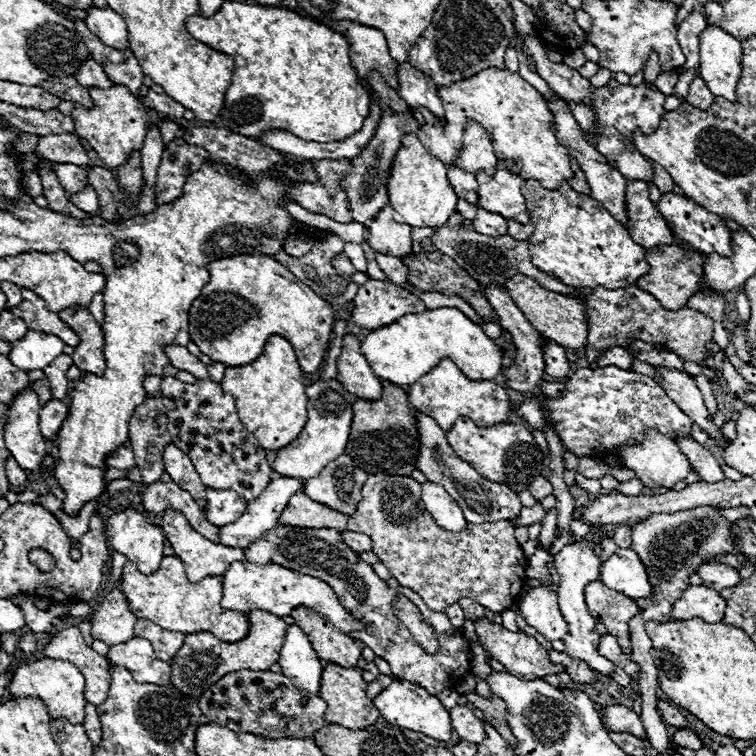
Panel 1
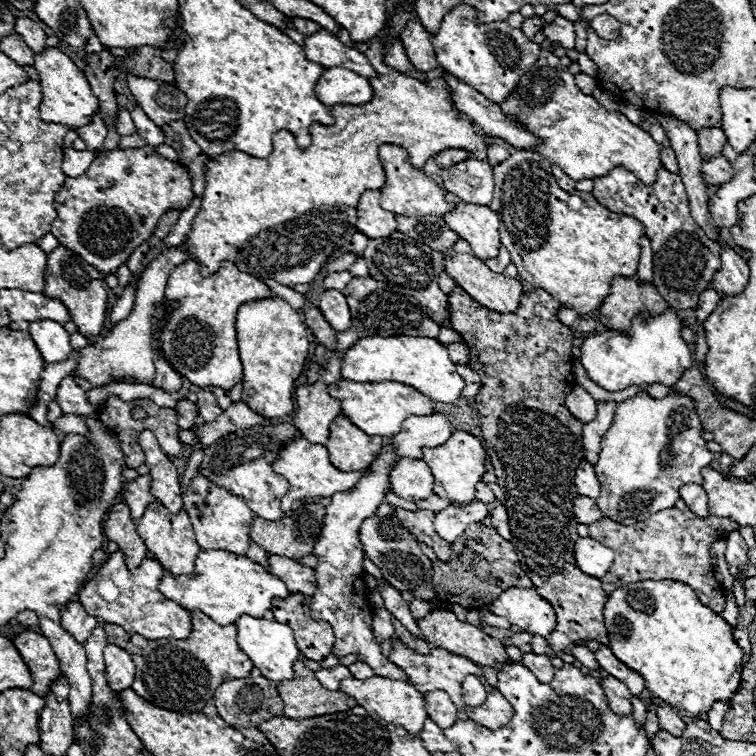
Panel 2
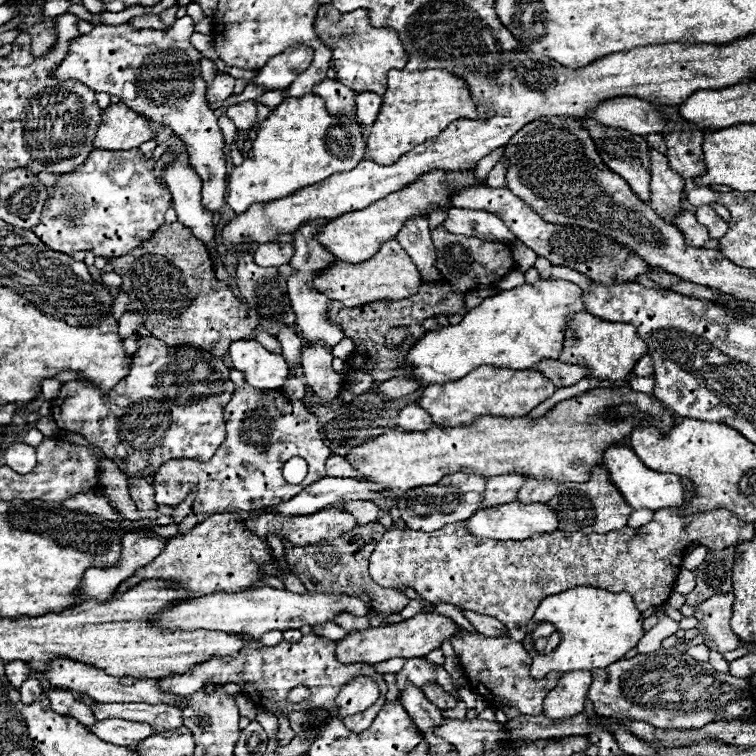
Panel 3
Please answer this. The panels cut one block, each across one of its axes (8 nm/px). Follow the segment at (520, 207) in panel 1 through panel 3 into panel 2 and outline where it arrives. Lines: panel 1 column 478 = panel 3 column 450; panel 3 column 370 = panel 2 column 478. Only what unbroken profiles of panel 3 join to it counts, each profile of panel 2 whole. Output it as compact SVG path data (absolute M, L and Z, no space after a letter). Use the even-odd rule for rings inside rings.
M446 194L448 202L456 204L454 212L444 214L448 228L452 228L460 238L472 244L474 256L480 260L492 258L498 254L500 242L500 216L482 204L468 204L456 194Z

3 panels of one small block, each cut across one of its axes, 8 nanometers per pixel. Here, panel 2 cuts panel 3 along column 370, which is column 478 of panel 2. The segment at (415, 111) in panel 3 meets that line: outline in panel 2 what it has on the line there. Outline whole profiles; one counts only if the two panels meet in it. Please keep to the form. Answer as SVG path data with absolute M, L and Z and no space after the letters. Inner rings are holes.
M378 38L370 40L368 50L364 52L378 72L376 78L369 79L374 90L374 98L368 104L339 104L332 108L334 124L312 126L312 144L308 148L300 148L296 138L288 130L282 130L274 136L274 150L266 158L254 158L240 150L226 152L218 158L212 158L206 164L206 190L202 210L196 214L192 222L192 230L188 232L182 246L188 250L192 260L200 264L203 277L218 271L222 260L234 262L242 272L256 276L260 280L276 280L286 286L308 284L316 278L326 258L338 248L346 248L356 234L356 206L360 196L366 190L380 190L384 186L384 170L378 158L378 148L382 144L398 144L398 146L414 146L416 154L422 158L422 166L446 148L460 148L476 154L478 160L488 160L486 138L484 134L464 112L458 112L454 100L450 96L448 84L442 76L428 80L426 84L396 72L394 68L382 62L382 46Z

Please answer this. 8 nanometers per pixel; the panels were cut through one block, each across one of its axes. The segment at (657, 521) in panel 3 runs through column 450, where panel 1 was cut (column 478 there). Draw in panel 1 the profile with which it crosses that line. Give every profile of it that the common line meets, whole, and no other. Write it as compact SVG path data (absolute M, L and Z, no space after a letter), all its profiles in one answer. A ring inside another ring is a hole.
M368 476L356 514L348 522L348 530L372 536L372 552L390 570L390 574L402 586L420 594L426 606L436 612L444 612L460 598L470 598L494 614L500 614L516 602L520 588L526 582L526 556L516 542L514 528L508 520L500 520L500 524L474 524L462 532L448 532L432 520L422 502L422 484L410 476Z

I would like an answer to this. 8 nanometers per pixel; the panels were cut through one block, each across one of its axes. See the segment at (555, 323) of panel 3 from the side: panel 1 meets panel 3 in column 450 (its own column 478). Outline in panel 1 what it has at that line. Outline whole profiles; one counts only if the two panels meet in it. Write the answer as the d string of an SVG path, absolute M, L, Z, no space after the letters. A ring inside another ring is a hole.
M434 308L420 316L402 316L388 328L376 328L362 340L362 354L378 378L398 386L414 384L442 358L450 358L472 380L492 380L502 372L504 356L502 348L458 308Z

